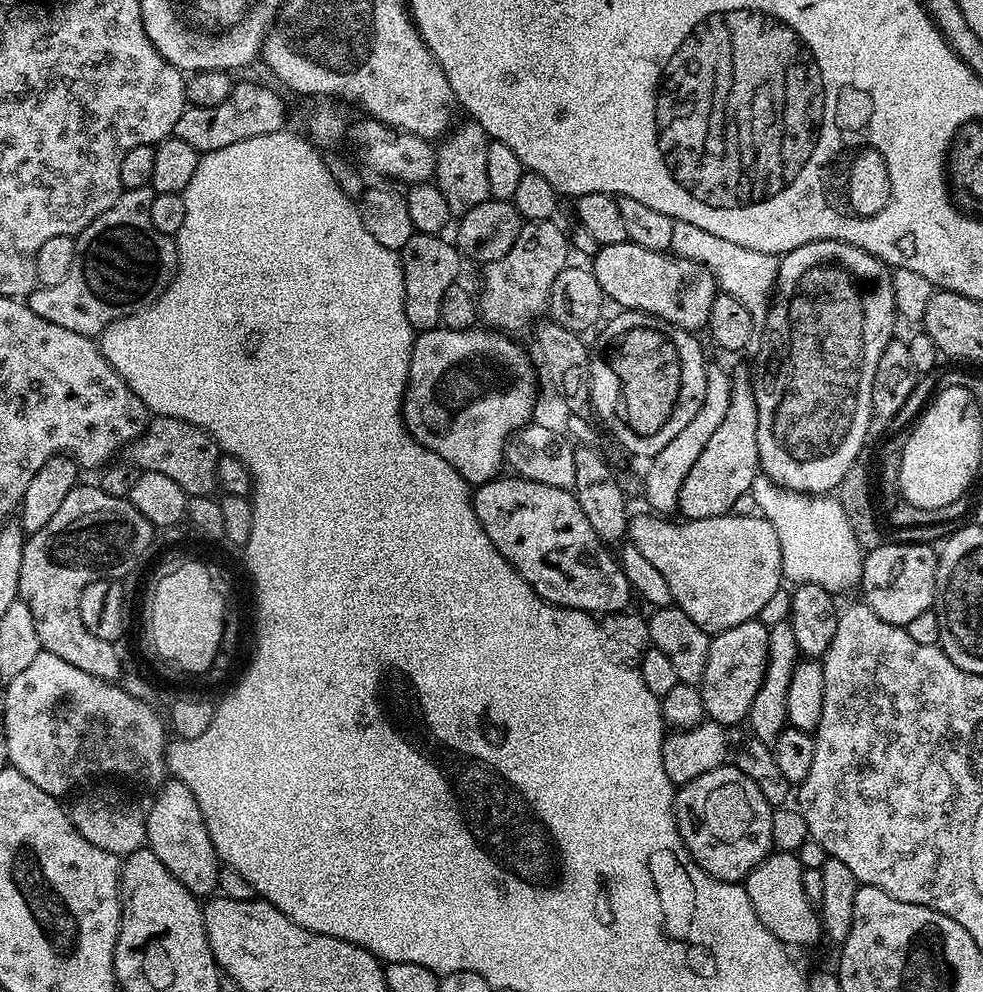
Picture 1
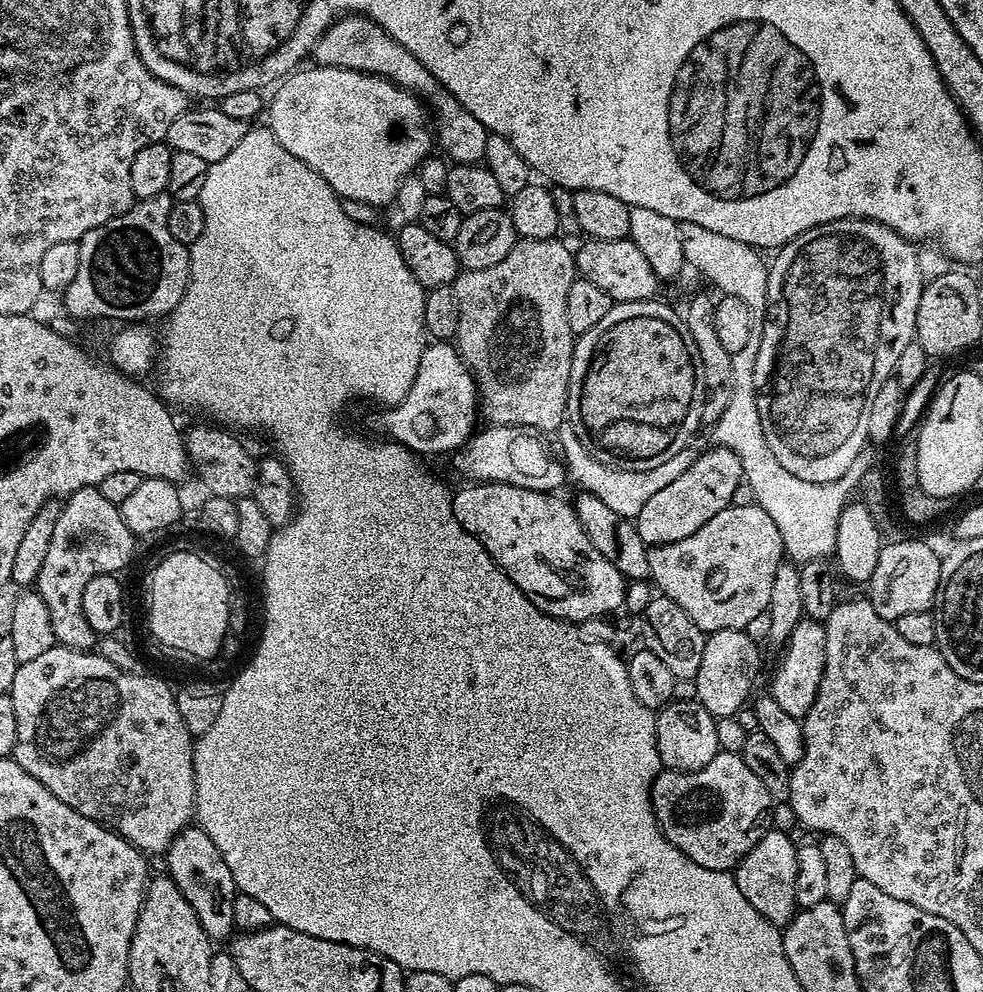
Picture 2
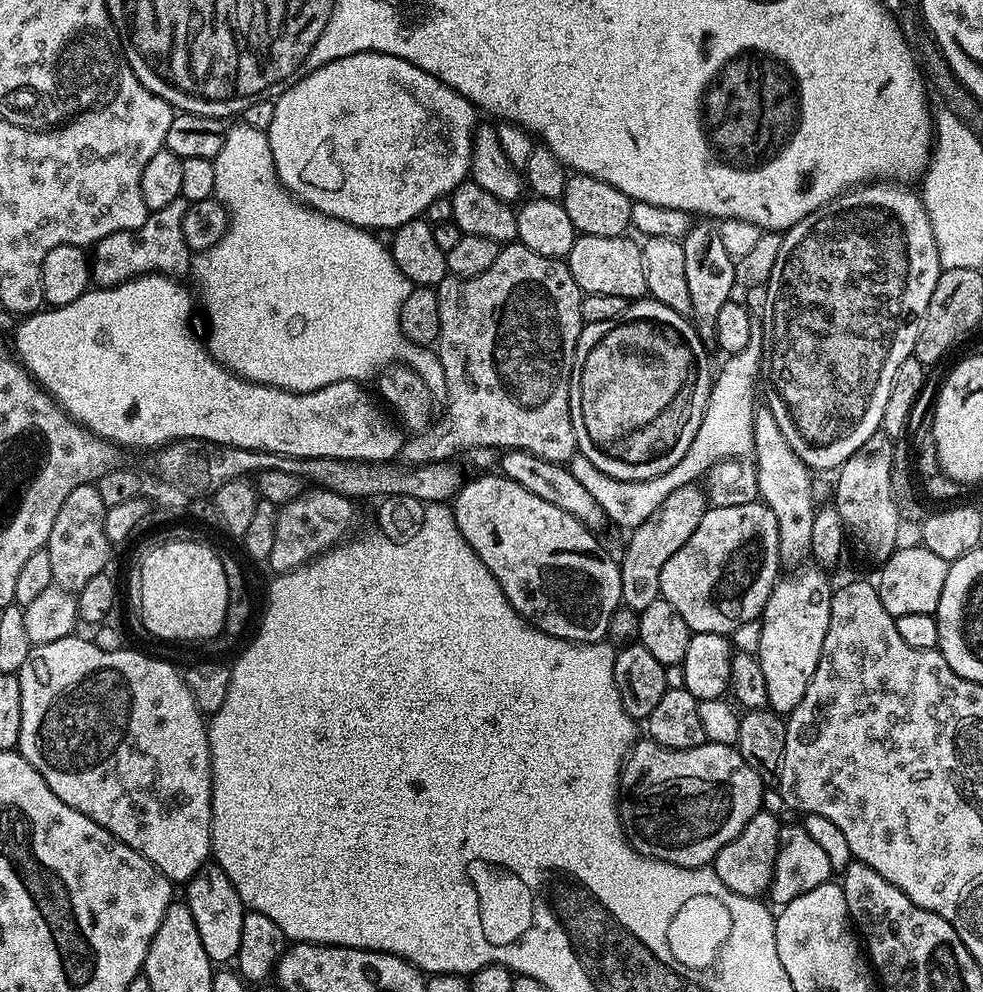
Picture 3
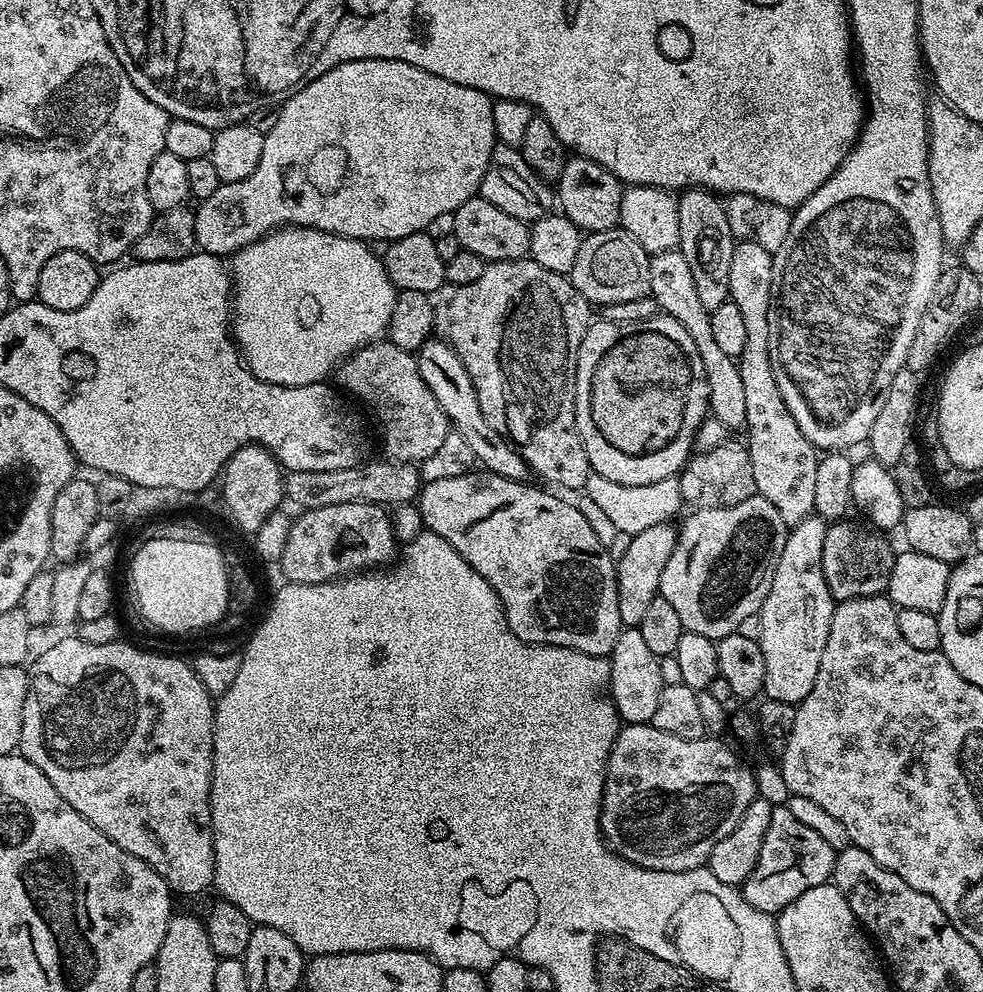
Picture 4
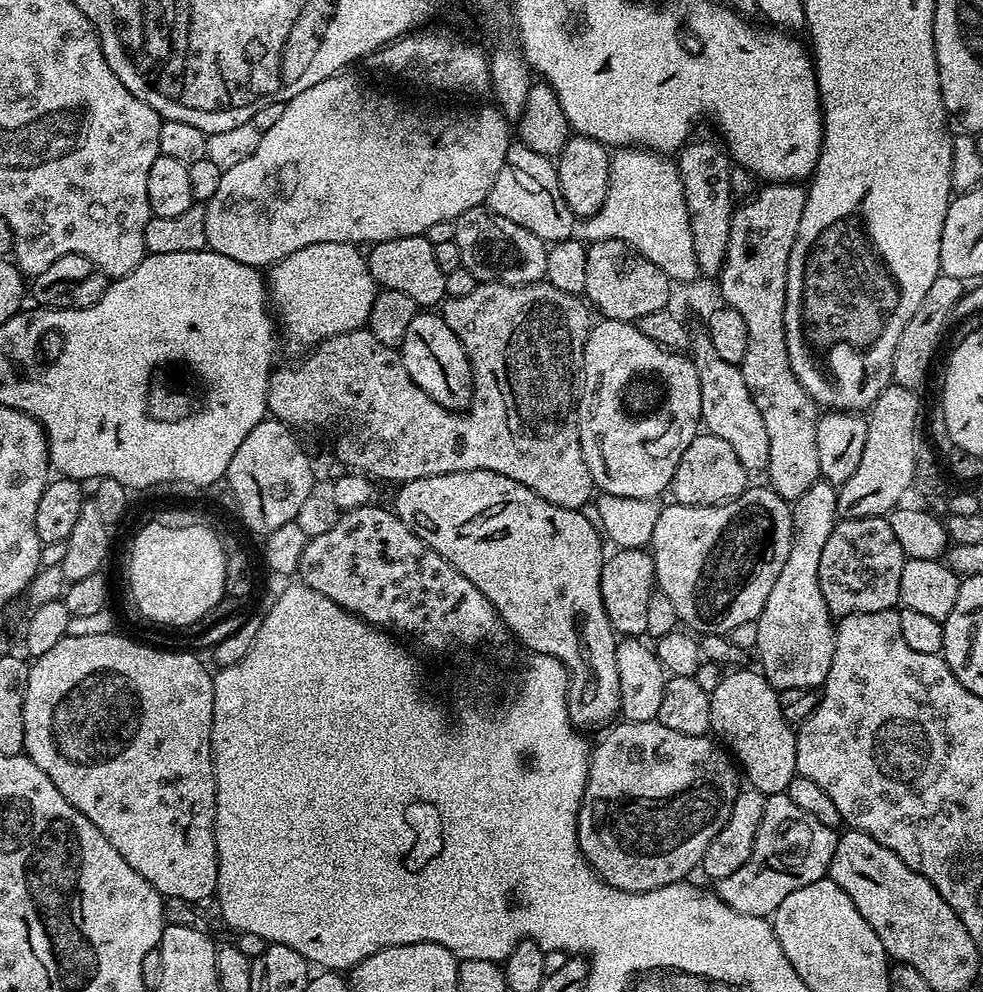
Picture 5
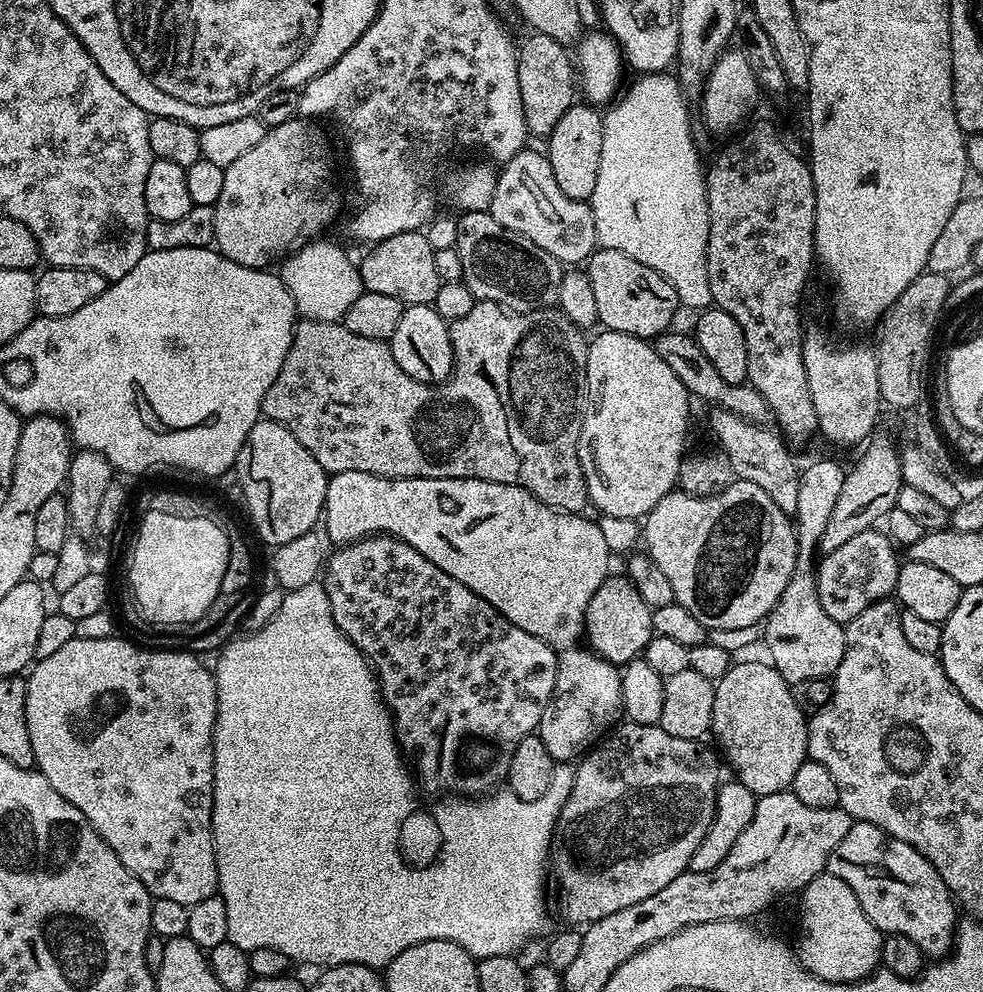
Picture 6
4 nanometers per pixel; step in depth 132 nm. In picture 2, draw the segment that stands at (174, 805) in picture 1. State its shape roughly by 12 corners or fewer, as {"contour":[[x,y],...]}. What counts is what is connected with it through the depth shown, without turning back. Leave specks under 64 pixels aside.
{"contour":[[199,826],[166,859],[209,941],[234,932],[230,866]]}

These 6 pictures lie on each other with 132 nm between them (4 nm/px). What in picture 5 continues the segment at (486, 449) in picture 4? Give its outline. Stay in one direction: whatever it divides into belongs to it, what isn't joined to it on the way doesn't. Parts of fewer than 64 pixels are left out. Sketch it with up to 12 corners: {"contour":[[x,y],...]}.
{"contour":[[417,311],[399,354],[414,383],[463,413],[467,350],[443,317]]}

